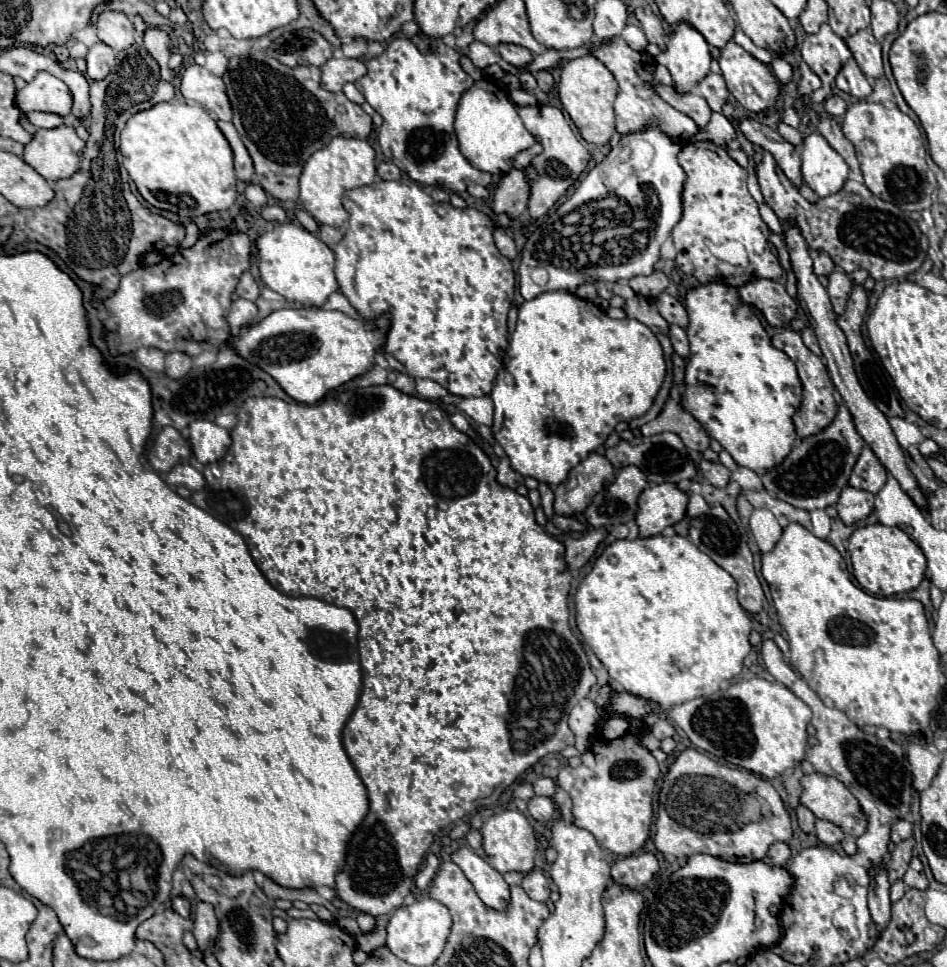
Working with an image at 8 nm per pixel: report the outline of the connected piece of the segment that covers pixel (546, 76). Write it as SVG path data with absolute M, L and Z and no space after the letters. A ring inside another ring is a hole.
M539 70L535 74L535 78L537 78L537 84L539 84L539 88L543 92L551 92L551 88L553 88L553 76L551 76L549 70Z

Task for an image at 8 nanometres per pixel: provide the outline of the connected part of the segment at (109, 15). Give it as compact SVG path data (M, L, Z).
M103 12L97 20L97 36L115 52L121 52L135 42L135 28L123 12Z

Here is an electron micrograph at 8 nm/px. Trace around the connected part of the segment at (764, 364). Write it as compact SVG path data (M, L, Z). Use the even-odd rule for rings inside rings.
M721 280L691 288L685 294L685 310L689 316L687 336L691 356L685 366L685 392L681 406L697 418L709 438L717 440L739 466L751 468L761 476L783 462L797 438L793 416L797 406L801 406L801 380L795 364L787 358L787 354L783 354L783 350L771 346L771 336L763 328L755 310L741 300L737 288Z

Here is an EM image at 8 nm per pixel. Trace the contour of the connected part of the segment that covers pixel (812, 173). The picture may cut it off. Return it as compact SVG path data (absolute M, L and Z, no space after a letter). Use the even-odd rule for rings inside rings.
M819 132L805 136L803 144L803 182L807 182L809 188L821 198L839 192L849 176L849 168L843 158L829 146L829 142Z

